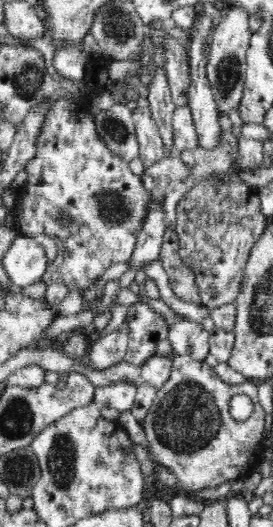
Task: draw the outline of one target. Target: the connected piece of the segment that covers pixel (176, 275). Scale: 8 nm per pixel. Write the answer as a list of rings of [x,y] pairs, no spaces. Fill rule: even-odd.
[[[165,222],[159,263],[169,276],[169,284],[177,297],[186,303],[201,304],[193,270],[180,256],[180,243],[177,232]]]

